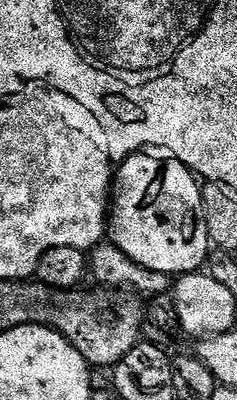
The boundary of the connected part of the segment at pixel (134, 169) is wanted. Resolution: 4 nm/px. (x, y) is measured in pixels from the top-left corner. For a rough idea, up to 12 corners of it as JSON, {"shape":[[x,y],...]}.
{"shape":[[174,157],[124,159],[112,245],[154,272],[210,253],[197,175]]}

